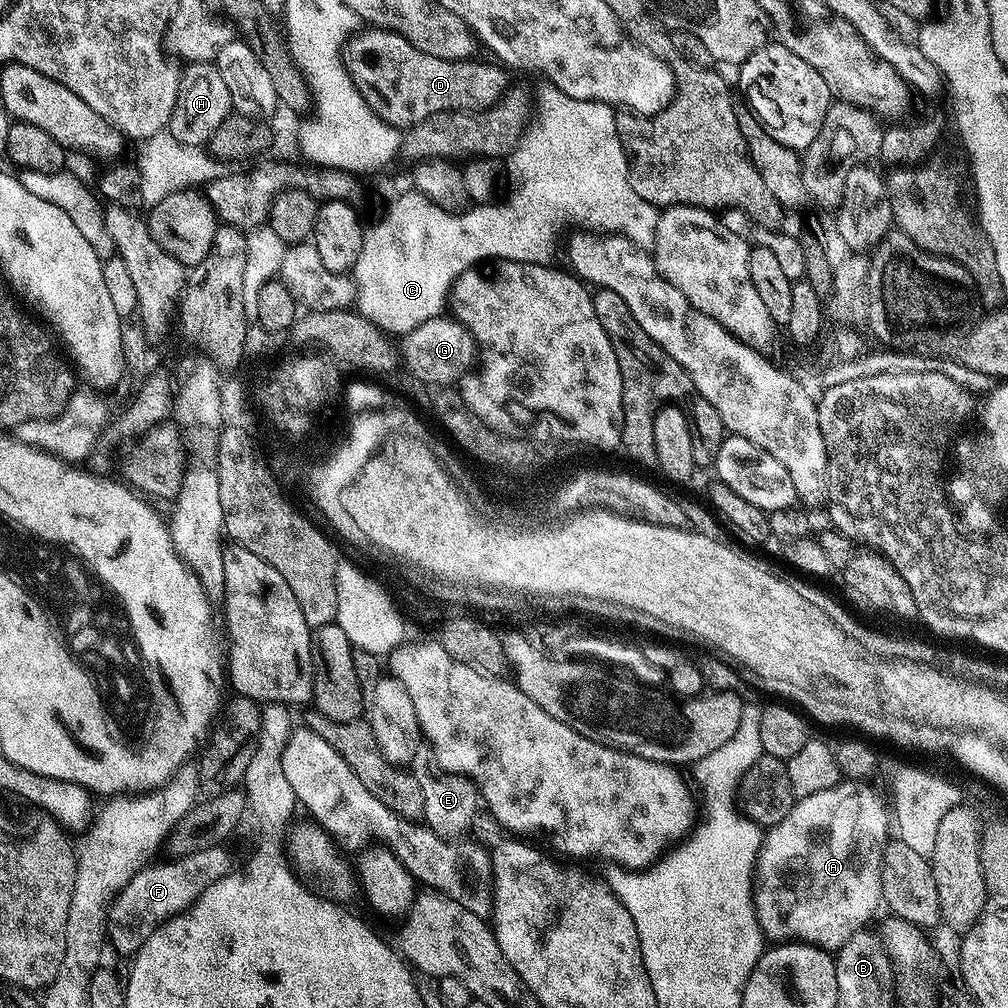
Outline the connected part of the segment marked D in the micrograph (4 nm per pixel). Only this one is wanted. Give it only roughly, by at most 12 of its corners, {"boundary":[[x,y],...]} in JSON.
{"boundary":[[364,26],[343,59],[369,110],[399,130],[480,112],[499,63],[434,58]]}

